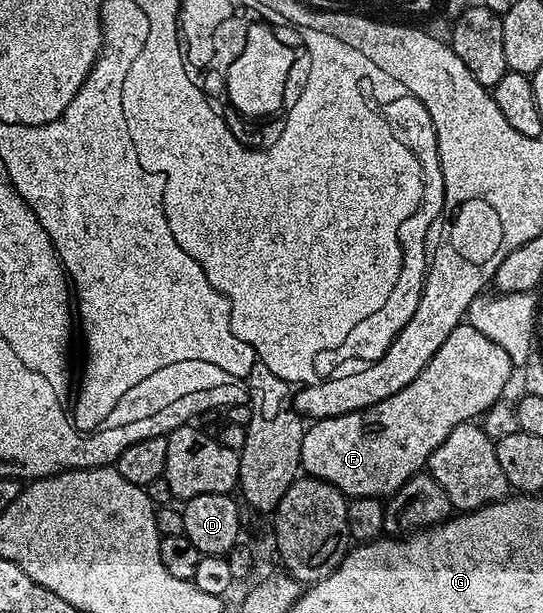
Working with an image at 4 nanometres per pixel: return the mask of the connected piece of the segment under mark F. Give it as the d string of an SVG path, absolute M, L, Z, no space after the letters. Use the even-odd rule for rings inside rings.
M461 324L446 336L442 348L434 352L430 364L402 388L402 392L394 392L386 400L378 400L378 404L355 410L342 416L325 416L315 419L305 429L302 440L300 464L305 475L321 478L334 484L349 499L378 498L387 499L395 490L402 488L406 480L421 473L427 467L428 458L450 436L450 432L458 424L471 422L488 413L489 408L505 397L508 381L512 378L514 364L490 336L482 336L478 328Z

